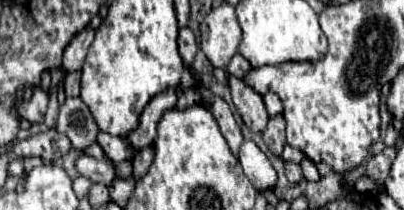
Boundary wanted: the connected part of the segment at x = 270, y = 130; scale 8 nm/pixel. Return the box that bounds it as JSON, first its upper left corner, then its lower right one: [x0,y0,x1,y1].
[263,114,285,154]

